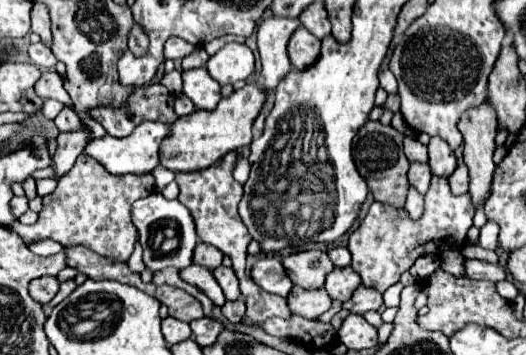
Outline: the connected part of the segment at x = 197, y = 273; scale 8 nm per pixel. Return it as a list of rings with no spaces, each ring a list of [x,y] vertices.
[[[192,263],[192,265],[184,267],[184,271],[180,271],[180,277],[182,277],[186,283],[198,287],[202,293],[206,293],[206,295],[212,299],[214,305],[218,305],[218,307],[224,305],[224,301],[226,301],[226,299],[224,299],[224,293],[222,293],[222,289],[220,289],[218,281],[214,279],[212,271],[208,271],[206,267],[200,267],[200,265],[194,265],[194,263]]]

